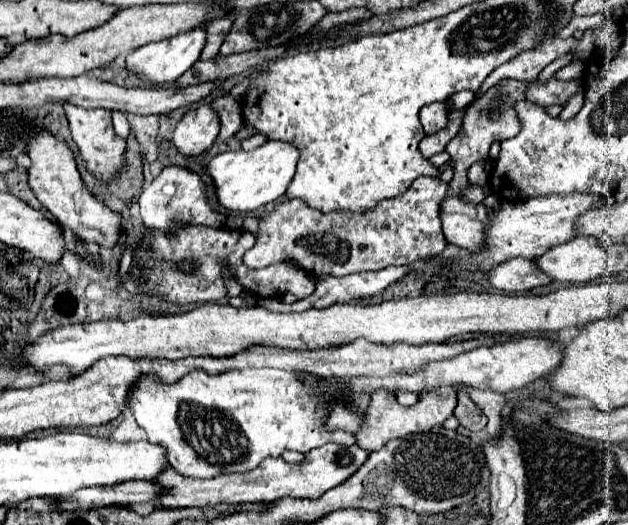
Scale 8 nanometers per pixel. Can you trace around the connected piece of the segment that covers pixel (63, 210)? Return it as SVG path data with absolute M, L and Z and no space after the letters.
M40 132L30 140L28 156L32 160L32 166L28 170L30 188L34 190L34 194L40 200L40 204L48 212L52 212L52 216L58 218L58 222L64 228L70 228L82 240L98 244L98 246L112 248L112 246L116 246L120 242L120 238L124 234L122 216L118 212L112 212L108 206L98 202L88 192L88 188L84 186L84 182L82 182L82 178L78 174L74 154L66 146L64 140L52 136L50 132Z

